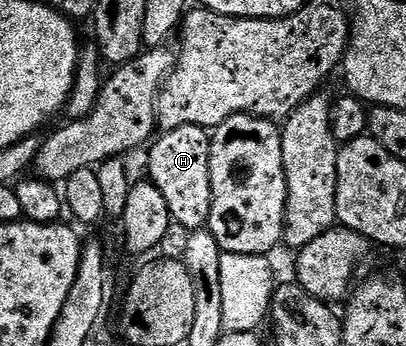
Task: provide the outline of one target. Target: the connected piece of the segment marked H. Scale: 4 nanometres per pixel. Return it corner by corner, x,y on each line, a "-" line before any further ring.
178,126
163,133
159,138
160,141
157,139
148,148
150,162
147,179
154,186
158,186
158,190
162,190
162,198
166,198
166,206
177,225
181,224
182,227
188,228
187,230
203,229
210,218
212,205
210,182
212,138
209,129

